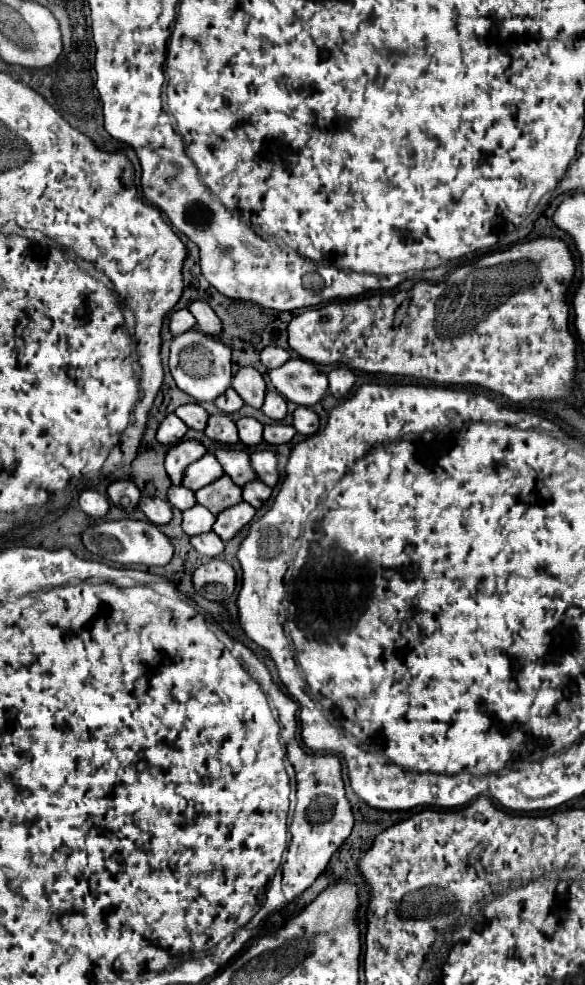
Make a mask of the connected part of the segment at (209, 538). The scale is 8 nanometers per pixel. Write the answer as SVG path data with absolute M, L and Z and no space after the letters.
M213 531L207 533L207 535L191 537L191 545L205 557L219 557L225 549L225 543Z

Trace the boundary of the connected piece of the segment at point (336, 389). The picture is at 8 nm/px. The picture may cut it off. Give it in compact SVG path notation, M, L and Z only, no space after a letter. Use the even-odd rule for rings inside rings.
M337 367L329 373L329 391L335 399L343 399L349 395L351 387L355 385L355 375L347 367Z

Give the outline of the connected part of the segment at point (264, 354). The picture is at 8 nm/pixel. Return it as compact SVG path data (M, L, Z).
M265 347L261 351L261 363L271 371L271 369L277 369L281 367L283 363L287 363L291 359L289 351L281 349L281 347Z

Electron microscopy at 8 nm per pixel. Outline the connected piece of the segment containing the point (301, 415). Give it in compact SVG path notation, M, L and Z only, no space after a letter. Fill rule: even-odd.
M297 407L293 419L293 427L301 435L313 435L315 431L319 431L319 415L309 407Z

